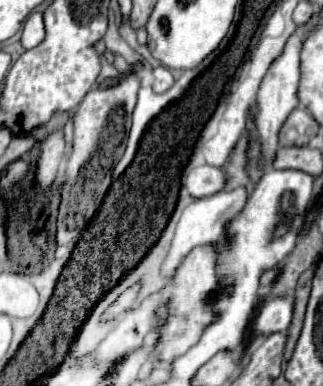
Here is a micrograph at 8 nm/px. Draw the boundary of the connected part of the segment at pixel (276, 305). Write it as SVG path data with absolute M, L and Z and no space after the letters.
M293 297L265 299L253 319L253 335L267 337L271 333L285 333L293 315Z

